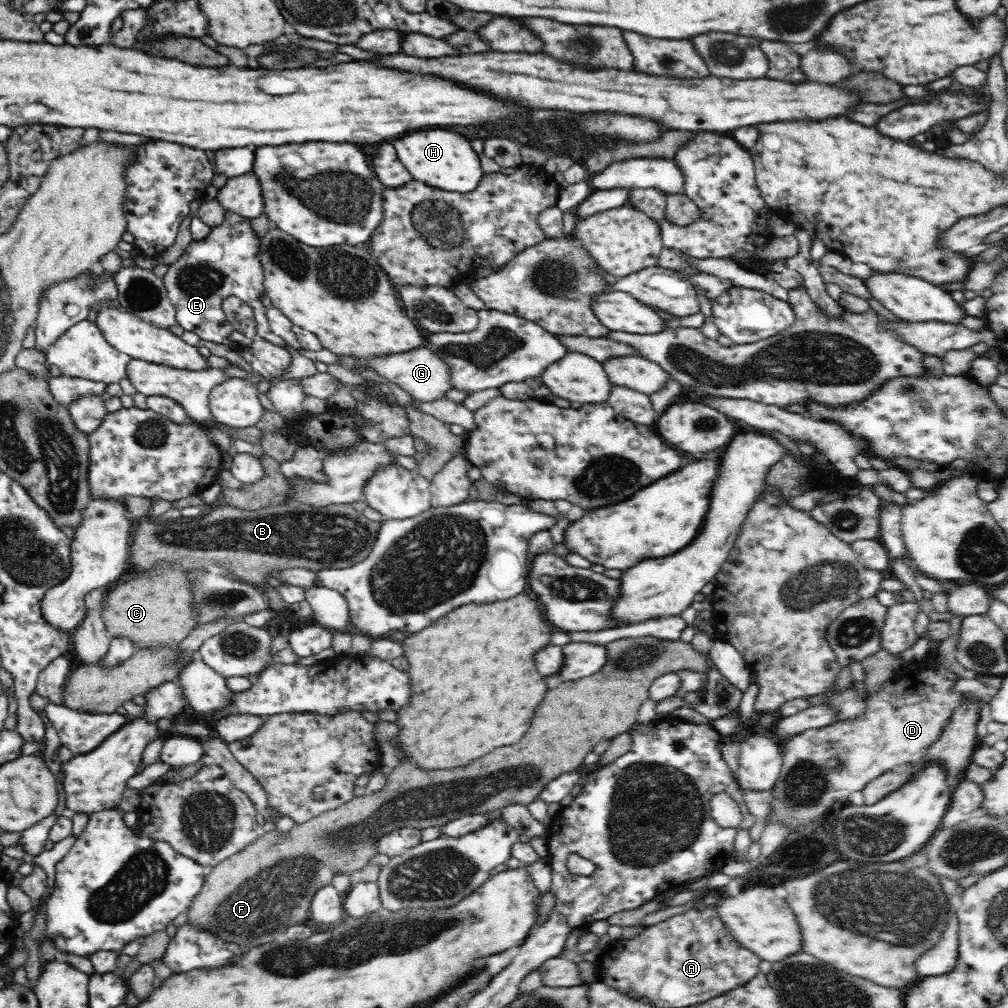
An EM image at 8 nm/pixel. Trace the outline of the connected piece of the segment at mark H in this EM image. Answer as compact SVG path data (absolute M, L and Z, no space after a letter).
M426 130L392 140L392 144L396 146L398 158L412 172L412 176L436 188L467 193L474 190L485 175L481 168L480 156L470 146L470 140L464 138L462 134L448 130Z

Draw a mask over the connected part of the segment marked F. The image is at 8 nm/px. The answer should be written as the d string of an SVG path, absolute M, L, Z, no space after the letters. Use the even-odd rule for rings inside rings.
M628 638L621 640L614 640L610 642L606 648L608 649L608 662L602 670L591 674L590 676L585 676L579 679L571 680L570 682L562 682L558 688L550 690L542 708L538 708L534 720L532 720L532 726L528 730L528 734L522 738L522 744L514 744L514 746L508 746L508 748L496 748L492 750L490 754L482 756L480 760L472 760L470 764L466 766L458 766L458 768L448 768L448 770L426 770L426 768L420 768L418 762L414 760L400 760L398 766L394 766L390 771L390 775L387 777L386 784L380 788L380 790L367 791L363 796L354 796L348 802L333 808L332 810L327 810L317 814L316 816L311 816L308 820L304 822L295 822L290 828L289 831L280 831L278 827L270 832L263 832L262 836L258 840L252 841L252 844L248 844L244 850L232 854L229 858L226 858L216 864L216 866L210 867L210 872L206 876L206 880L202 883L200 890L193 896L192 904L187 908L188 911L188 920L187 924L194 927L197 931L206 931L210 934L213 934L218 939L230 941L238 946L258 946L258 944L266 944L266 942L272 942L280 932L284 932L287 928L291 926L298 925L298 922L307 922L311 917L310 908L314 899L314 895L321 888L325 886L332 885L333 880L337 875L351 875L354 872L358 872L364 869L366 865L370 865L370 860L374 856L379 854L379 841L389 832L395 831L400 828L417 828L423 829L428 828L429 826L444 826L448 824L451 820L456 820L456 817L467 815L468 813L483 813L488 811L495 811L501 806L506 806L508 803L518 803L527 805L529 802L532 802L536 797L539 796L540 792L544 790L544 787L554 780L559 774L562 774L564 771L568 772L573 768L576 768L578 765L581 765L583 762L584 756L588 752L592 752L592 748L602 740L602 738L612 738L624 730L629 730L633 726L630 722L634 722L638 716L638 708L640 708L640 702L644 703L644 700L647 699L647 690L648 687L652 684L652 681L655 678L658 678L660 675L668 675L669 673L674 673L680 669L692 673L693 675L701 675L702 672L708 670L710 666L710 653L702 654L698 650L694 650L692 644L686 642L666 642L658 640L656 638ZM614 704L622 704L624 710L622 712L616 712L614 710Z

